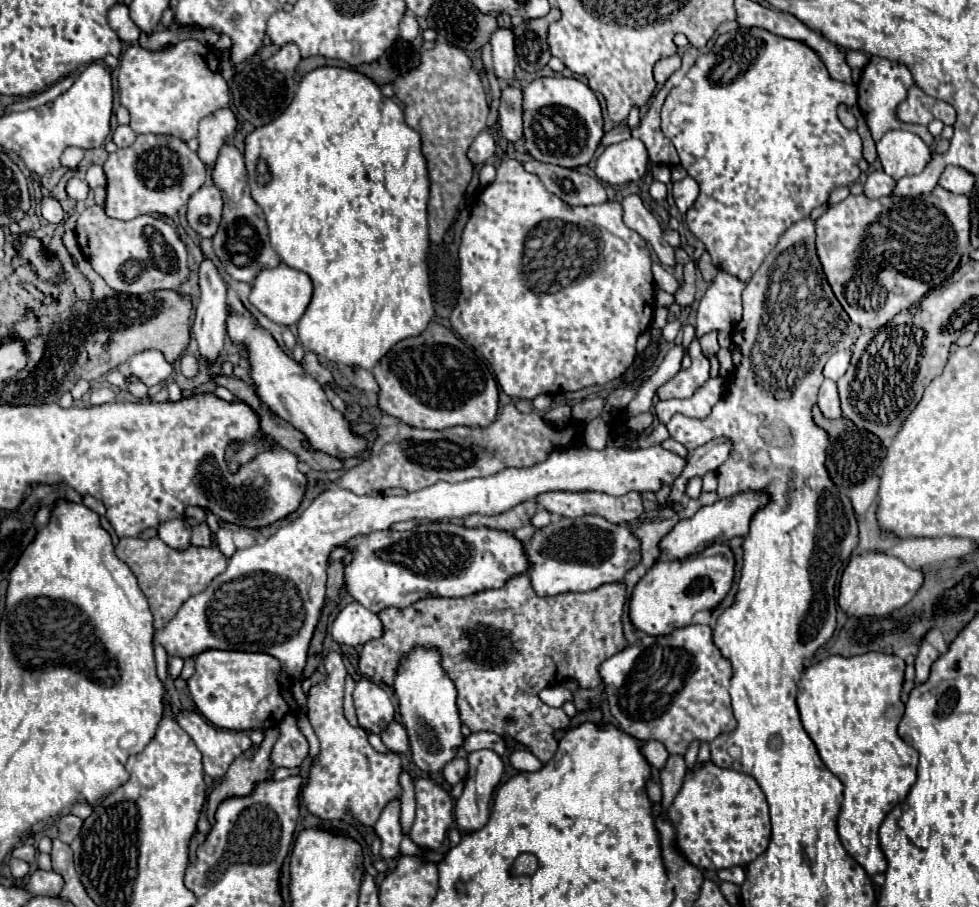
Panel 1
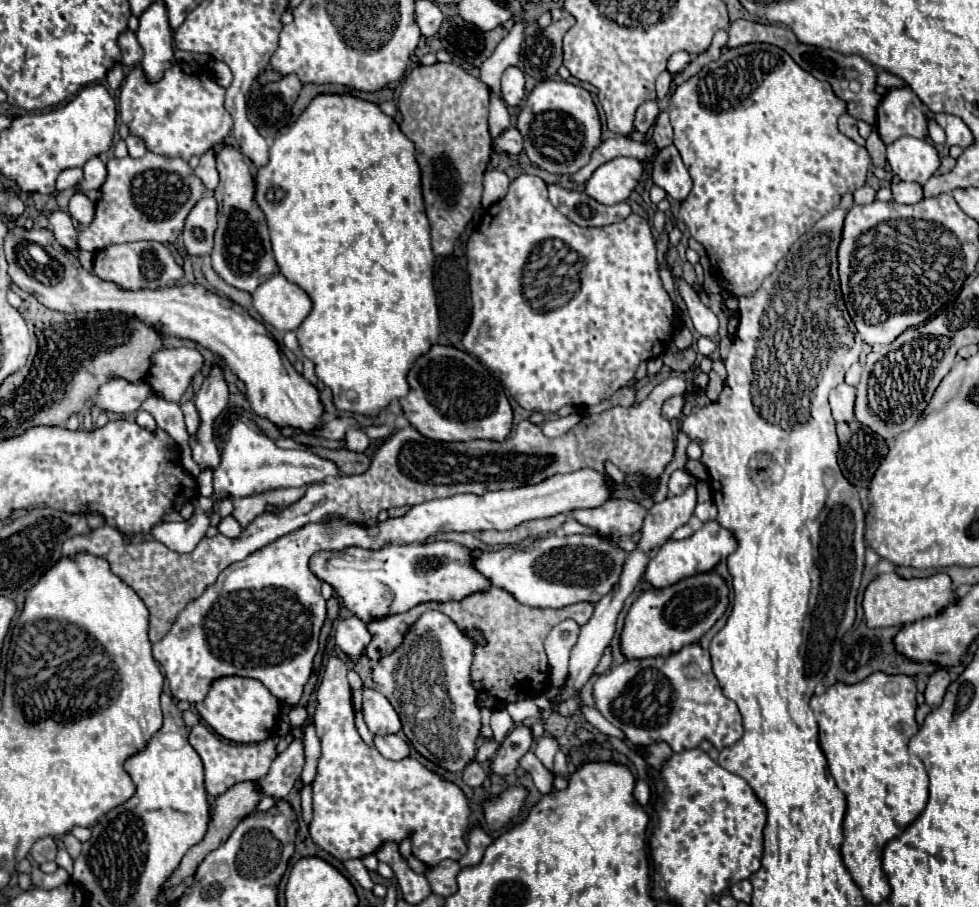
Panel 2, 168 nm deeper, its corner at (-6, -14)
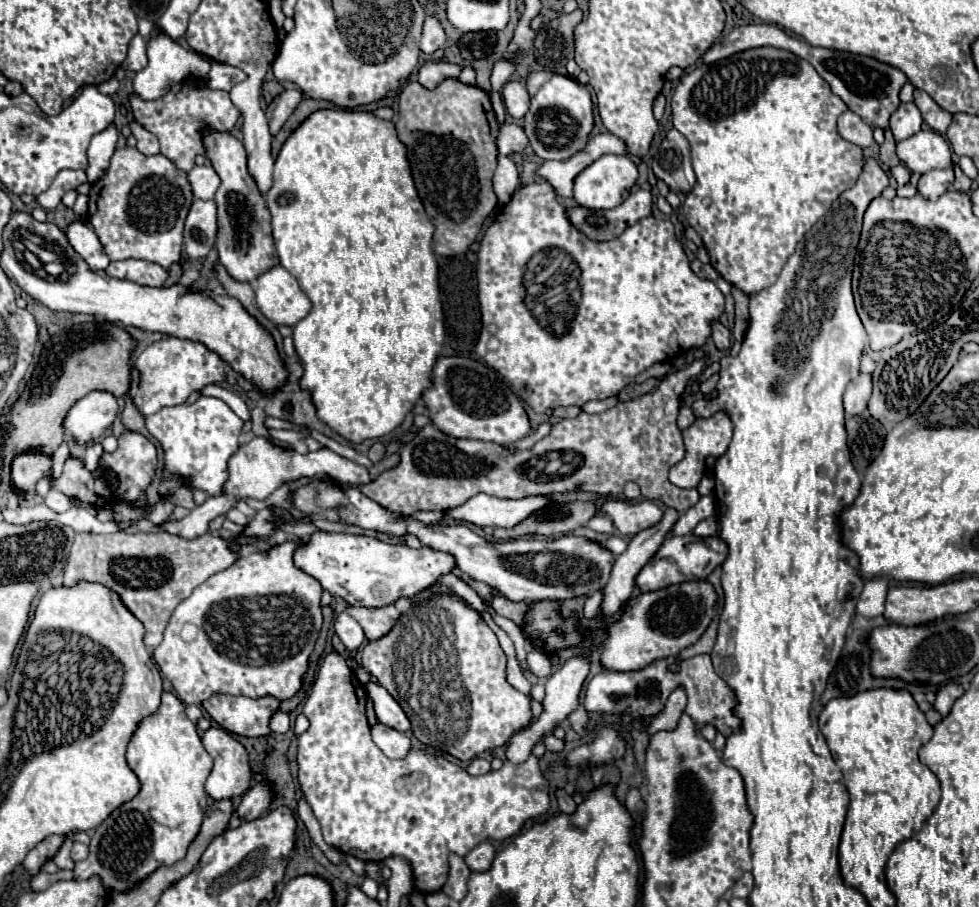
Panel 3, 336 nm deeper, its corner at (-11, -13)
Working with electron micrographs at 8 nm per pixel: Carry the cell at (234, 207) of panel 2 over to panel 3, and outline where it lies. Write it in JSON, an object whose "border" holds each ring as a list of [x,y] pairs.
{"border":[[[207,126],[201,130],[201,138],[205,146],[205,156],[211,160],[211,166],[221,178],[221,186],[217,190],[217,200],[215,200],[217,224],[219,224],[215,248],[219,244],[219,260],[235,280],[253,282],[263,272],[279,264],[271,238],[271,214],[249,174],[243,142],[233,138],[229,132],[217,132]]]}

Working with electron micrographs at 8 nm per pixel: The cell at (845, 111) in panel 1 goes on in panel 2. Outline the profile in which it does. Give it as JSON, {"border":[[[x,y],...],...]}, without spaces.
{"border":[[[842,115],[840,117],[840,121],[838,121],[838,127],[840,127],[840,131],[846,135],[846,137],[850,137],[852,141],[856,141],[858,145],[865,146],[865,139],[858,135],[858,127],[856,127],[856,119],[852,117],[852,115]]]}

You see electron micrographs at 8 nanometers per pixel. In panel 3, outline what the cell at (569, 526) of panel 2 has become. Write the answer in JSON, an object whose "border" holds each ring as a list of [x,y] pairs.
{"border":[[[595,516],[587,526],[591,530],[595,530],[595,532],[605,532],[605,534],[613,534],[615,532],[615,526],[613,526],[611,518],[607,518],[607,516]]]}

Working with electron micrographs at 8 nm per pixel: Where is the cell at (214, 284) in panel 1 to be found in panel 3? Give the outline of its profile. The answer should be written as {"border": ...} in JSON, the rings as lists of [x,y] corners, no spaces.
{"border":[[[201,396],[193,404],[165,406],[151,416],[145,416],[149,434],[163,448],[163,474],[183,478],[191,488],[203,490],[209,496],[223,494],[223,486],[229,478],[227,462],[239,448],[239,434],[243,420],[219,398]]]}

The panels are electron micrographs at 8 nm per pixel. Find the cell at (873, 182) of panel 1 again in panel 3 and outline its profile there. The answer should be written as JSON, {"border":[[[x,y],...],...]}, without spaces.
{"border":[[[949,166],[943,170],[931,170],[931,172],[923,174],[917,182],[917,188],[923,198],[937,200],[939,196],[943,196],[949,190],[953,180],[955,180],[955,172],[953,172],[953,166]]]}

